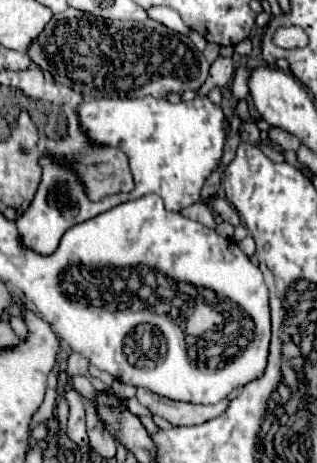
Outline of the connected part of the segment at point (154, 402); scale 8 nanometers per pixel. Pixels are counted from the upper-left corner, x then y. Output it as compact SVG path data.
M138 389L136 399L144 407L148 407L152 415L160 415L172 425L200 425L218 417L228 407L228 399L222 399L220 403L214 403L214 405L194 405L184 401L172 401L148 389Z

